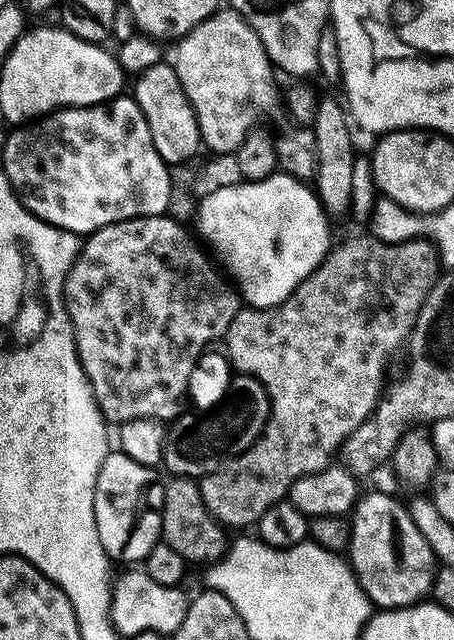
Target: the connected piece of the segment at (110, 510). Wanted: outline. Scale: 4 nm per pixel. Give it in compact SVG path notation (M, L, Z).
M120 452L105 455L95 480L95 528L99 532L99 544L103 544L105 554L114 563L144 563L147 552L161 541L161 509L163 508L162 479L157 479L158 471L151 466L131 460L131 456Z

